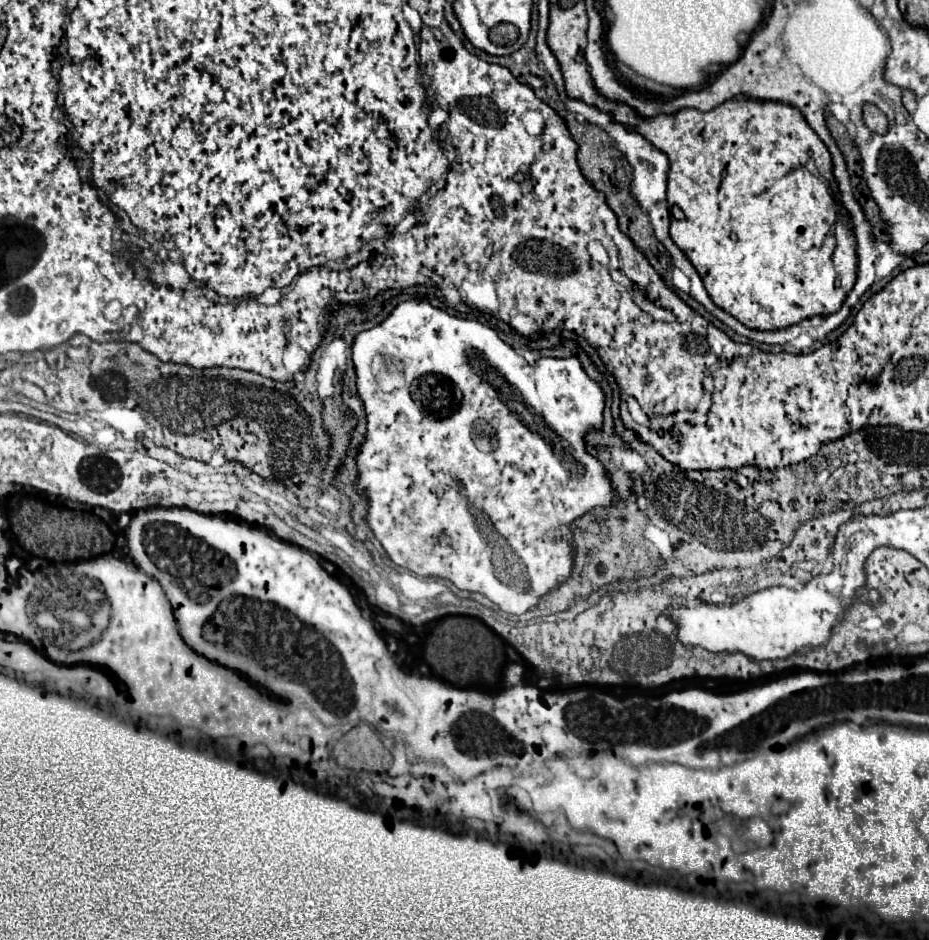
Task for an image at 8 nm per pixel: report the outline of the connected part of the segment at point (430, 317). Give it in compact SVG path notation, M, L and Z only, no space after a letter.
M427 300L401 302L387 320L379 326L361 332L353 344L353 362L357 368L357 392L365 402L367 412L367 442L357 456L357 488L369 498L367 522L393 564L403 566L419 576L441 576L451 580L457 588L469 592L481 592L495 602L507 614L525 614L537 600L567 580L573 570L573 535L570 524L593 506L607 506L613 500L609 478L603 464L587 454L583 434L589 428L599 428L603 422L605 394L597 382L593 382L577 358L539 358L535 366L529 366L505 344L495 330L475 322L449 316L447 312L433 308Z

